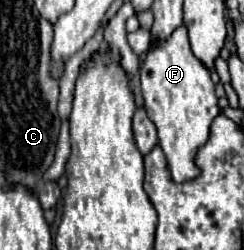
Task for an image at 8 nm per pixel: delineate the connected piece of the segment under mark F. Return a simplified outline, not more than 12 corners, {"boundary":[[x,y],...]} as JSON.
{"boundary":[[185,27],[141,67],[145,111],[175,183],[221,113]]}

